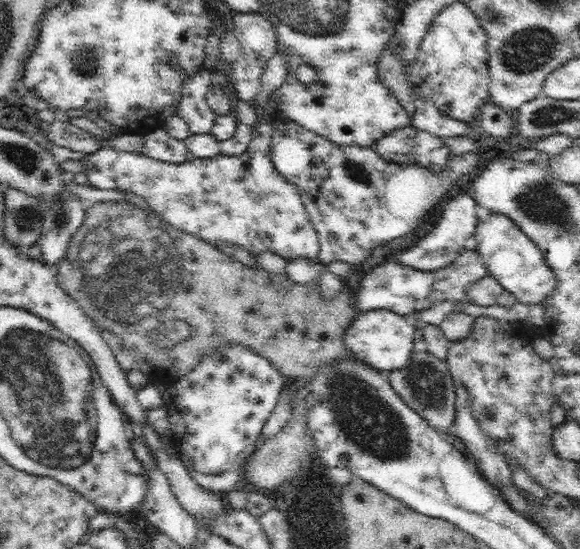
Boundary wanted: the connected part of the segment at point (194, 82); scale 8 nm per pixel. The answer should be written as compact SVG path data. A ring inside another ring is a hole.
M201 70L182 82L182 97L177 110L192 134L210 134L215 113L208 107L206 92L211 84L211 71Z

